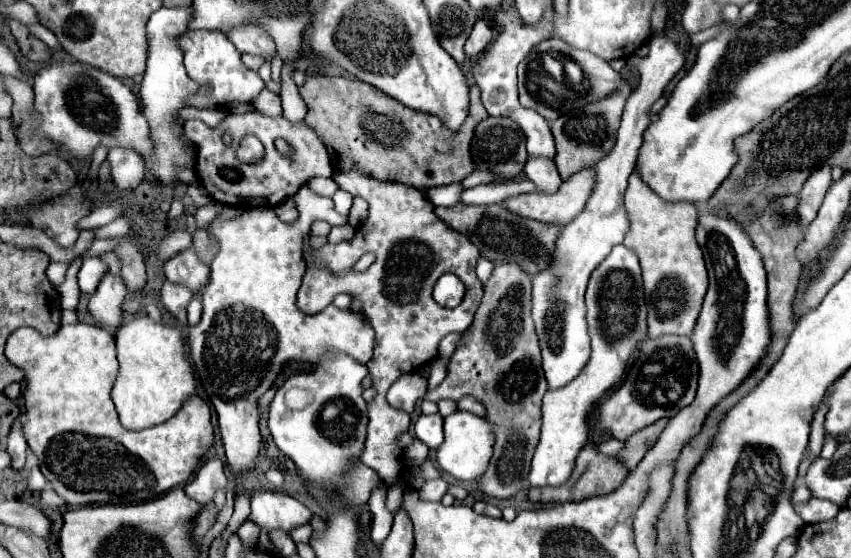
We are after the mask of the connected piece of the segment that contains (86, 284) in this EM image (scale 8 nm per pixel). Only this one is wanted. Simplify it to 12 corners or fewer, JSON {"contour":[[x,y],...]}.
{"contour":[[98,258],[82,262],[80,292],[92,294],[108,266]]}

